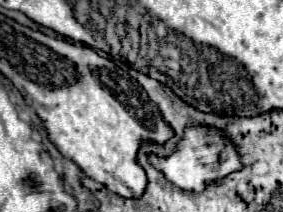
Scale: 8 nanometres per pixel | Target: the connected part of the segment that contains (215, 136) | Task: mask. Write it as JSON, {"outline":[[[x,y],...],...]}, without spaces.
{"outline":[[[207,126],[187,128],[185,130],[185,138],[177,144],[177,152],[171,154],[171,156],[167,156],[167,158],[163,158],[163,160],[151,156],[151,164],[157,170],[161,170],[165,174],[165,178],[169,182],[173,182],[177,188],[181,188],[181,190],[193,190],[193,192],[201,192],[207,182],[223,178],[229,172],[235,172],[235,170],[241,168],[239,154],[237,154],[235,146],[229,144],[229,140],[225,140],[219,130],[207,128]]]}

